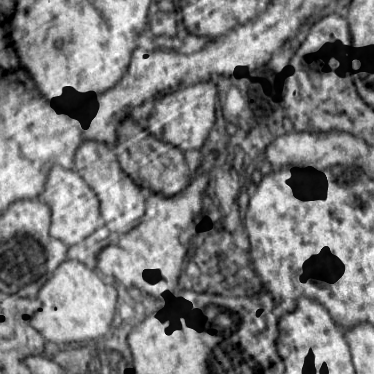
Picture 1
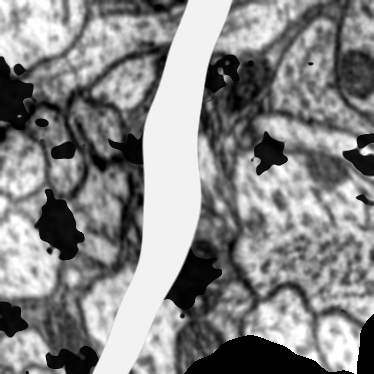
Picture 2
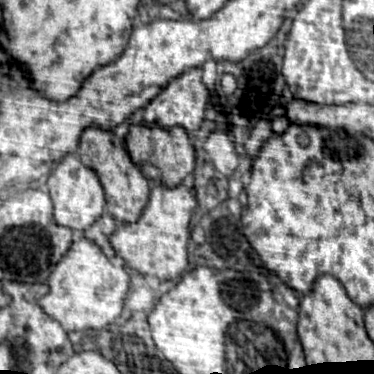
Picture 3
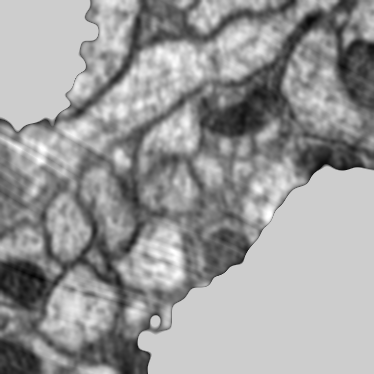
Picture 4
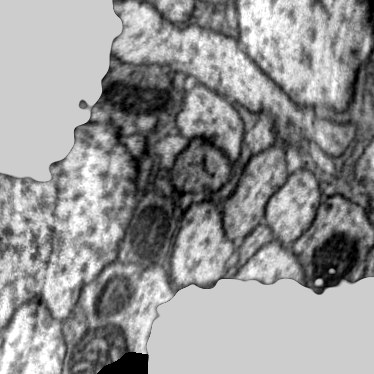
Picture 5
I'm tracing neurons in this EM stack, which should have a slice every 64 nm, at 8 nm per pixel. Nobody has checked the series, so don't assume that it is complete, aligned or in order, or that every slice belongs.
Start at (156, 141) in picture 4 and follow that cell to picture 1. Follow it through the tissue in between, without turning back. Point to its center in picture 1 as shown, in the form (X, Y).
(184, 118)

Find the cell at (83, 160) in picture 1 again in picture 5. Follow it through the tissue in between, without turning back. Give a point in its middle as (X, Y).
(265, 173)

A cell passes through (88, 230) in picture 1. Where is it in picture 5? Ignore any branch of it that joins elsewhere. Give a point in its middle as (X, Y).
(290, 209)

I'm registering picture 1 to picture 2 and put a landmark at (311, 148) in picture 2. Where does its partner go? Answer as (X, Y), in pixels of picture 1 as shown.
(331, 159)

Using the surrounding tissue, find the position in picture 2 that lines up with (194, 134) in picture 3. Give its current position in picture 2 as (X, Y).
(125, 119)

